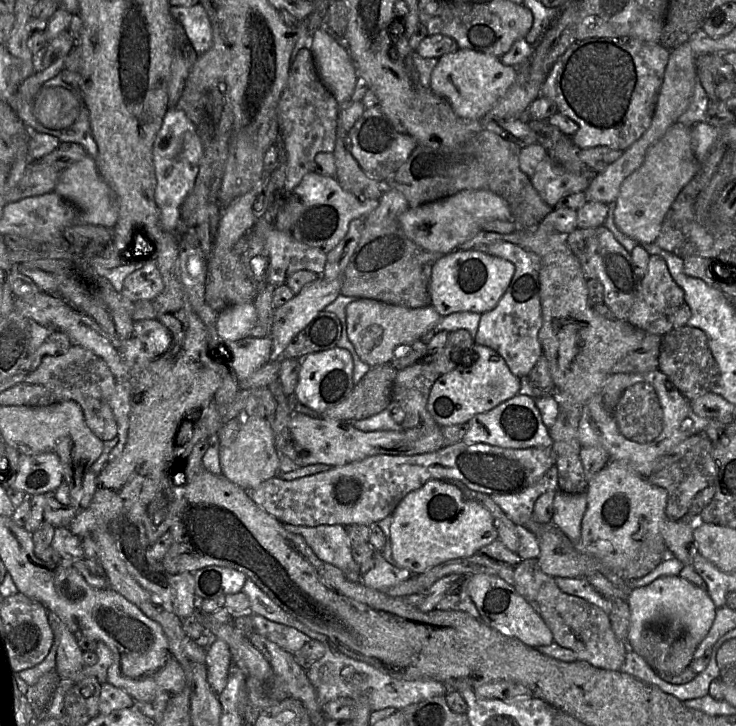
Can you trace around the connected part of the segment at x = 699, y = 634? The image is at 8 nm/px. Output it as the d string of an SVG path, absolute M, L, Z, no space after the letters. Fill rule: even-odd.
M679 575L663 577L647 586L633 589L627 603L630 609L628 643L639 655L643 634L652 627L659 629L669 639L692 640L694 646L698 647L707 636L716 614L716 607L707 590Z

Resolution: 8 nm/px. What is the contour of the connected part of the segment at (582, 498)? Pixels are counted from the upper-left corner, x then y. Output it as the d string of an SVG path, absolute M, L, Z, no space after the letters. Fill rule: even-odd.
M558 490L553 502L552 524L576 546L581 537L581 524L587 509L586 492L570 494Z

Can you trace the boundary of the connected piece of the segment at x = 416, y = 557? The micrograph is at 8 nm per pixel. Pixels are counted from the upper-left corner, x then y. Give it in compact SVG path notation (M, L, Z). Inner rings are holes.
M429 480L408 493L392 513L390 532L395 566L412 574L423 574L446 561L472 556L498 539L491 513L445 480Z

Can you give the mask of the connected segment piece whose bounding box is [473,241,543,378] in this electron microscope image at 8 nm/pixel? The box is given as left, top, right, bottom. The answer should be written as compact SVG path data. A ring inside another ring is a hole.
M499 241L473 248L501 257L514 264L515 271L509 286L497 305L481 314L475 343L487 346L498 352L510 371L517 377L528 376L542 353L539 331L542 326L542 308L540 300L540 258L516 244Z

